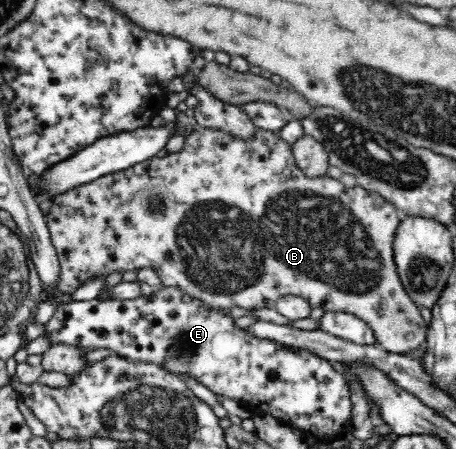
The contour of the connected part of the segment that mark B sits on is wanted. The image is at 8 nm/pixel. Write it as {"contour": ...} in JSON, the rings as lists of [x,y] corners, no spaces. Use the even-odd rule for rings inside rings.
{"contour":[[[195,127],[179,152],[168,153],[162,158],[150,158],[138,162],[134,167],[101,176],[80,188],[68,191],[64,195],[55,196],[52,207],[47,214],[46,224],[51,234],[51,241],[55,246],[59,259],[60,272],[52,285],[44,288],[45,293],[56,292],[72,293],[89,280],[102,279],[110,276],[112,272],[137,271],[141,268],[151,268],[160,277],[160,286],[174,287],[184,294],[200,301],[208,309],[228,312],[230,308],[274,309],[278,299],[283,296],[298,296],[308,302],[310,308],[345,312],[363,320],[371,328],[376,339],[376,345],[394,354],[410,354],[418,350],[426,340],[426,321],[422,317],[419,305],[412,300],[401,281],[394,253],[395,236],[401,223],[396,212],[396,206],[388,202],[378,193],[367,191],[356,186],[346,188],[339,179],[332,177],[306,176],[294,162],[291,144],[283,141],[276,132],[258,129],[253,141],[240,142],[228,137],[222,131]]]}

